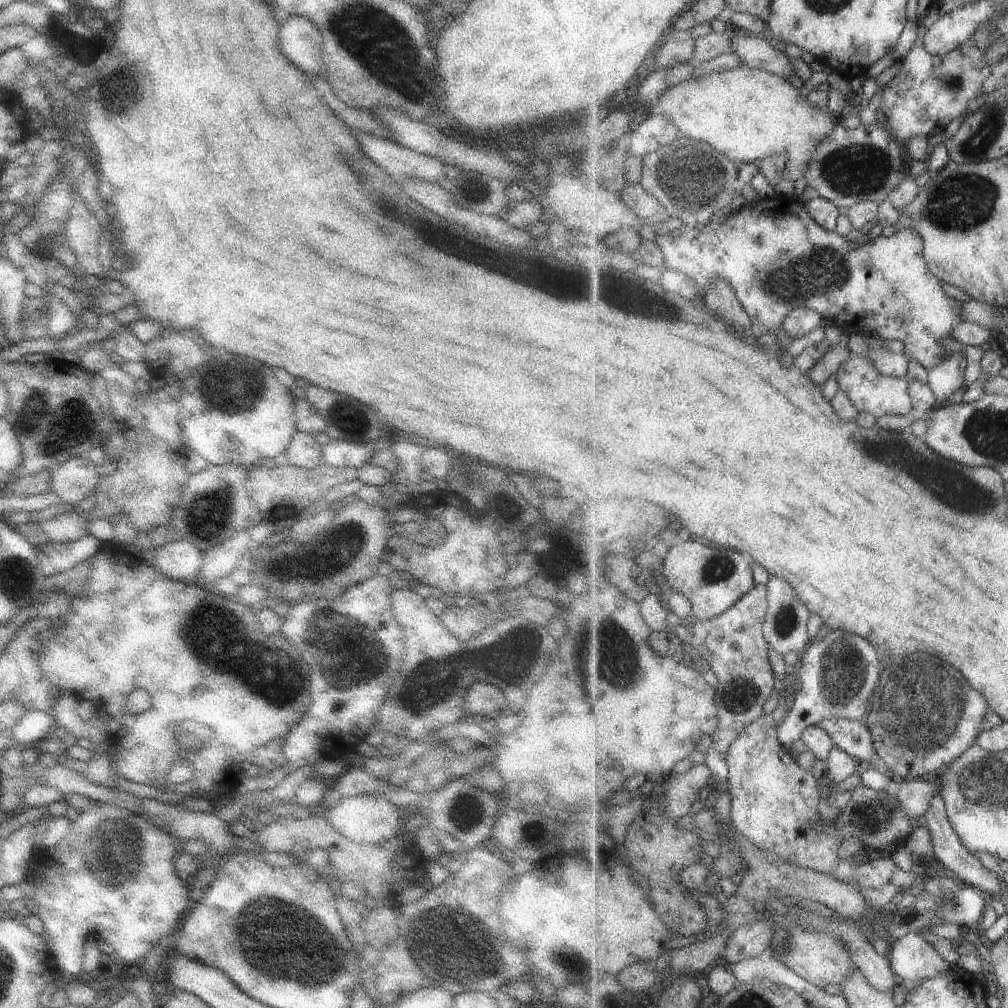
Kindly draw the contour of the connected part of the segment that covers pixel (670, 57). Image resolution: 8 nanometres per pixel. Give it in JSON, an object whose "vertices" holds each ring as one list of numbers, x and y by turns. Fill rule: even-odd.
{"vertices":[[672,30,673,34,669,35,668,42,660,47,660,54,656,56,656,62,660,69,666,68,669,72,674,66,682,63,696,63,694,57,694,46,696,38,691,31]]}

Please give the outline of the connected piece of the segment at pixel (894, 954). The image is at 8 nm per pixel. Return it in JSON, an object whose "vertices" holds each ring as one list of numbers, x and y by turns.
{"vertices":[[910,933,897,939,890,950,892,968,903,979,922,982,926,978,938,978,940,974,954,970,956,964,948,962,920,933]]}

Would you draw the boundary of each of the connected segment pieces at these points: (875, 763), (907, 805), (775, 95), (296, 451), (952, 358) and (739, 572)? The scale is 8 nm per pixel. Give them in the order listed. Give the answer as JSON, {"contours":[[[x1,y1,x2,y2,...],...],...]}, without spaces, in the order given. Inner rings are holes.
{"contours":[[[828,718,818,726,822,726,842,750,859,760,866,760,872,767,884,769,881,756,874,744,875,736,866,723,846,718]],[[940,776,934,782,927,780,897,781,895,792,900,804,902,804,902,810,906,812,908,818,918,820,925,815,925,812,928,812,928,809,932,806,934,796,940,794,940,781]],[[748,64,700,78,694,76,670,88,652,108,651,115,658,114,666,114,678,124,683,135,715,146,740,168,782,154,790,159,788,170,794,182,807,179,820,146,832,138,839,125,828,108,812,106,787,78]],[[299,430,298,434,294,434,294,438,288,446,290,464,300,466,300,468,316,468,324,462,322,445,313,435]],[[963,351,949,352,948,358,934,370,929,370,929,384,940,404,949,404,959,398,966,386,968,356]],[[688,540,688,542,680,542,680,544,671,547,663,560,663,570,667,577,665,590,676,591,686,596,691,602,691,613,698,619,710,620,710,618,724,614,756,586,754,558,750,554,742,554,736,550,720,550,714,546,710,548,698,540]]]}

